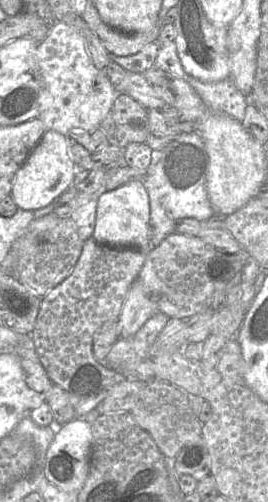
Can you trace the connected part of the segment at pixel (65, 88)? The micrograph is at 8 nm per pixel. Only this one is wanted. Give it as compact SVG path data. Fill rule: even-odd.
M55 22L46 37L38 43L36 57L41 77L39 89L39 115L46 130L55 130L65 136L73 130L92 132L111 112L117 91L105 70L98 69L92 63L81 34L72 26Z

